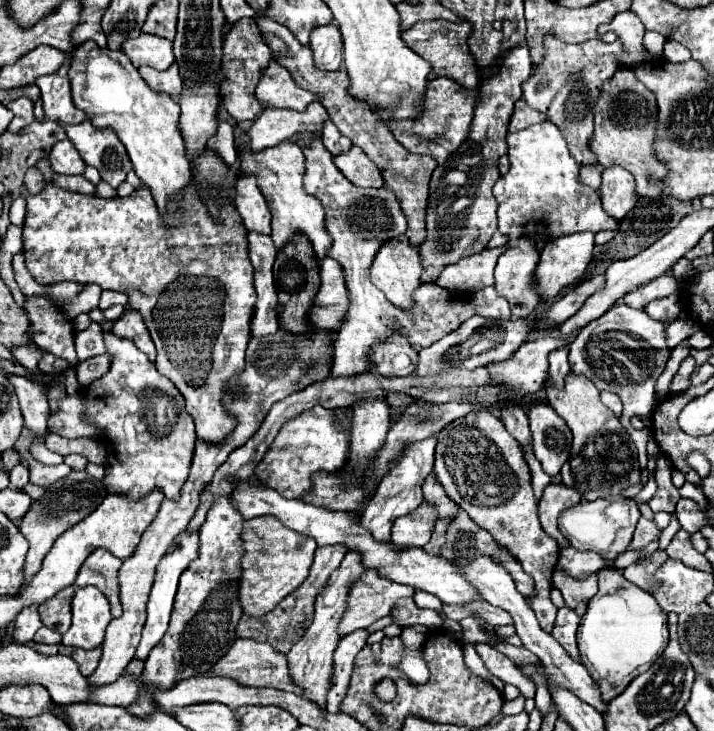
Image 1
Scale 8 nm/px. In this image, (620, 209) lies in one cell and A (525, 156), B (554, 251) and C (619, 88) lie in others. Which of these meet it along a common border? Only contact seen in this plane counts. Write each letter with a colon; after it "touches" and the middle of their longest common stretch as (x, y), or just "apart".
A: touches (606, 211)
B: apart
C: touches (621, 167)

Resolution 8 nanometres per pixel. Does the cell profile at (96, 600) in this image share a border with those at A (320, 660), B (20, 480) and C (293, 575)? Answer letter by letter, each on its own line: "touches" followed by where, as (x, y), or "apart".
A: apart
B: apart
C: apart

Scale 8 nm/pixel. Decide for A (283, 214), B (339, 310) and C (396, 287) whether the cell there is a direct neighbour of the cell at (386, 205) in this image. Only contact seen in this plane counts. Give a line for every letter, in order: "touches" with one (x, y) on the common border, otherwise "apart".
A: touches (318, 200)
B: touches (347, 287)
C: touches (380, 289)

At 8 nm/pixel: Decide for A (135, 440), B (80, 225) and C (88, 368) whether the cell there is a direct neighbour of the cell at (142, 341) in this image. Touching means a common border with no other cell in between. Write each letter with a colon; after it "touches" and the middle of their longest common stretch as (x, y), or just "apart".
A: touches (132, 342)
B: touches (147, 329)
C: apart

